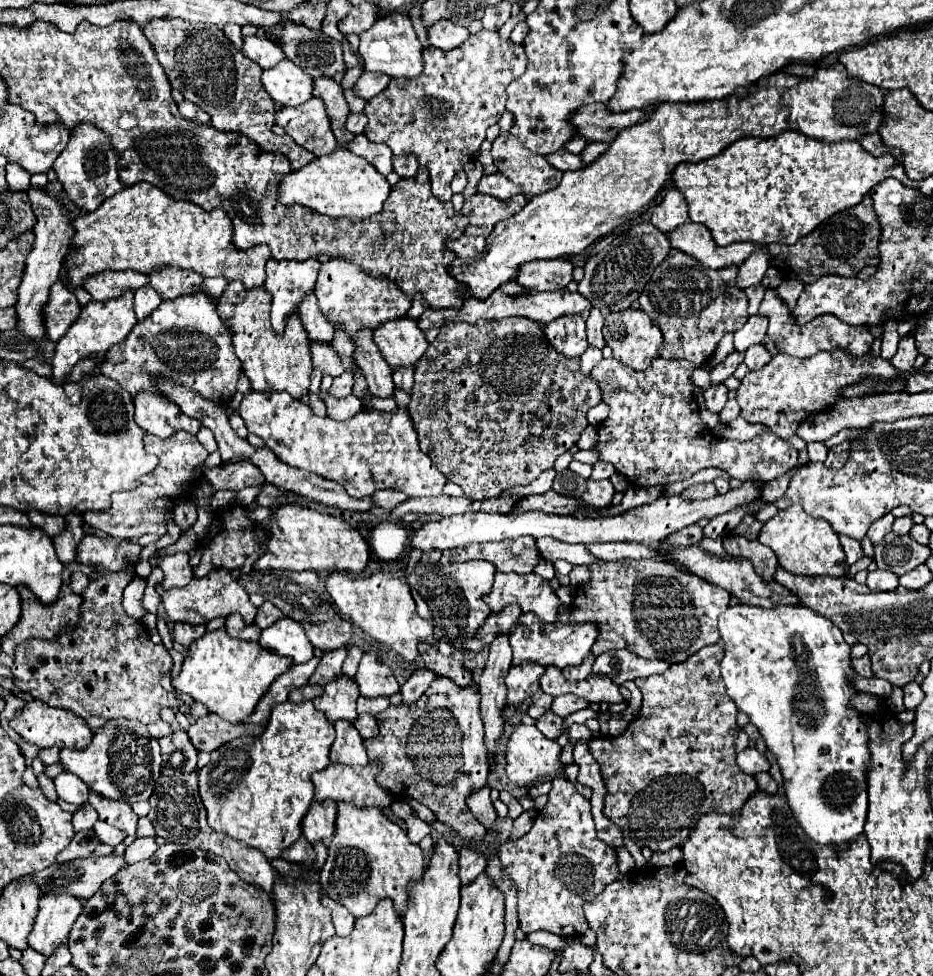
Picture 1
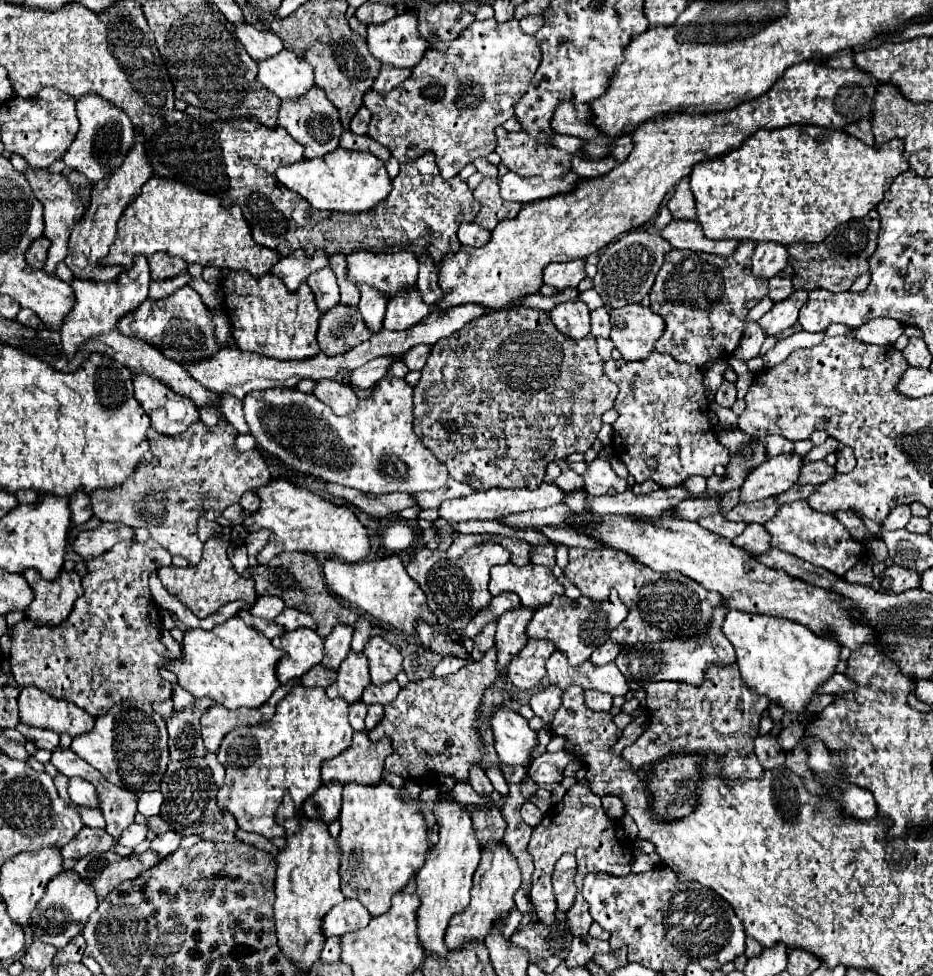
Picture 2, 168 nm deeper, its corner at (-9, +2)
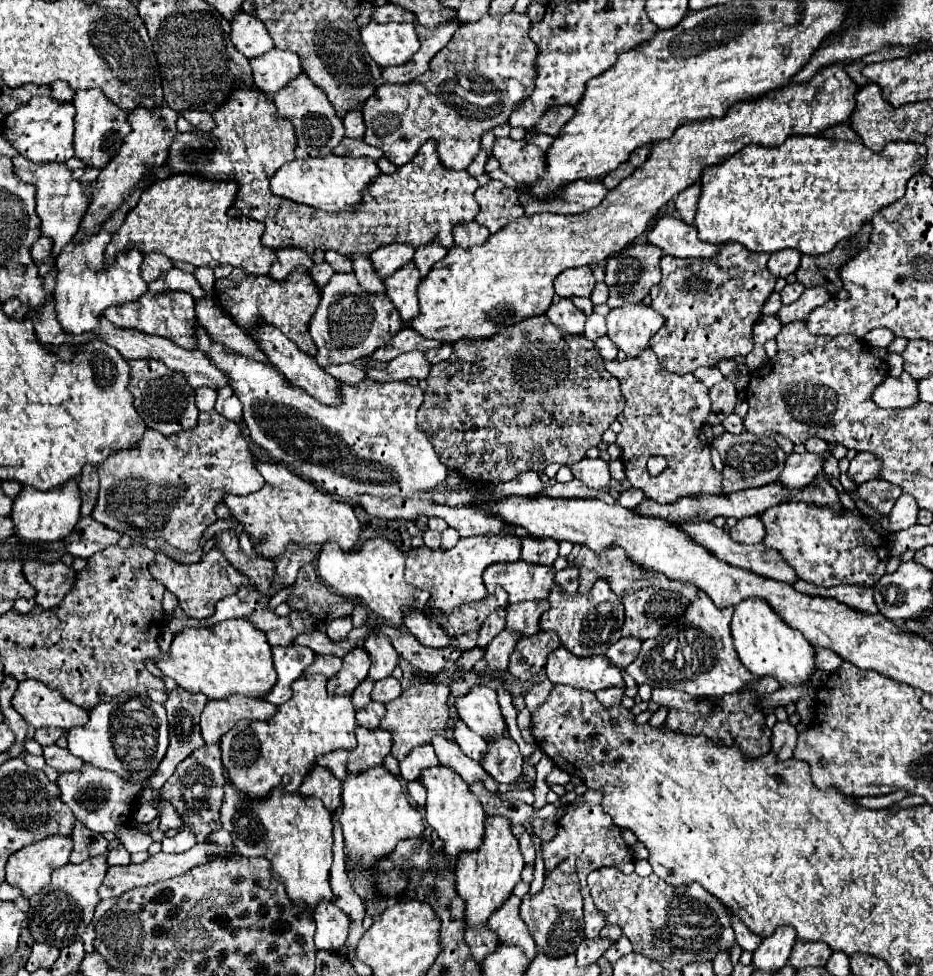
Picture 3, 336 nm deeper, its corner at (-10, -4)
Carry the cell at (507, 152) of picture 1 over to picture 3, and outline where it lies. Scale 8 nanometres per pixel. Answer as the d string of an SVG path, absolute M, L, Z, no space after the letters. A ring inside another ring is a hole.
M498 138L494 142L494 158L516 184L536 182L546 170L546 152L526 140L516 142L512 138Z

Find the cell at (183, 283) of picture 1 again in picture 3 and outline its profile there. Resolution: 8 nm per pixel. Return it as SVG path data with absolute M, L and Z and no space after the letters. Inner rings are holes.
M158 252L146 254L142 262L142 278L146 278L146 282L154 282L172 268L174 268L172 260L166 258L164 254L158 254Z

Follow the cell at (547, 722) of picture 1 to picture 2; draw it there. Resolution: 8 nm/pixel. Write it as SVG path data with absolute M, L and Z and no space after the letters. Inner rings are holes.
M549 686L545 690L535 692L535 696L531 698L531 708L535 712L535 716L539 716L545 724L545 728L549 728L557 708L561 706L561 690L557 686Z

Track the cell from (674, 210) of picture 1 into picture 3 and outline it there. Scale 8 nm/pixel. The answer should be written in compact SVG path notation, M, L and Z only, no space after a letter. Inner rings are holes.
M692 184L690 188L682 190L676 198L676 210L680 212L682 220L686 224L694 224L694 214L696 214L696 204L698 204L698 194L700 194L700 184Z

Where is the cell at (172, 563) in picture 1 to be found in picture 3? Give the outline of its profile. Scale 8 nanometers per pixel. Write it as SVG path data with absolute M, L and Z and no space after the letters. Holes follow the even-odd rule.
M202 412L194 430L182 434L162 436L156 430L146 430L142 442L134 450L122 450L102 466L98 466L100 492L92 518L108 528L116 528L132 538L164 538L168 544L182 552L196 552L204 530L216 522L214 508L224 500L224 494L250 494L264 486L264 478L256 470L254 454L244 440L236 422L220 416L218 412Z

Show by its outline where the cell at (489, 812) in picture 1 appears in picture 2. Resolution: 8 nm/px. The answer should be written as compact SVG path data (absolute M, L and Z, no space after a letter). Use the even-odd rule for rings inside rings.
M473 766L469 770L469 782L475 792L493 792L493 784L489 782L489 778L485 776L481 766Z

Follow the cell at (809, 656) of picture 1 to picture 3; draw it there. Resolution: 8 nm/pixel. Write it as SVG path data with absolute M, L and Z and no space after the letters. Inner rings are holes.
M744 600L734 606L732 616L732 642L738 652L740 662L750 670L756 678L772 676L780 686L800 686L812 678L816 672L816 650L802 636L802 632L788 626L764 600Z

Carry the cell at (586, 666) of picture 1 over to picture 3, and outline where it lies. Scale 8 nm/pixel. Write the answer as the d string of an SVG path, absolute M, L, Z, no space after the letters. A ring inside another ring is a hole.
M620 638L616 644L612 644L608 648L606 658L610 660L612 666L624 670L630 662L634 662L640 646L642 646L642 640L638 640L638 638Z

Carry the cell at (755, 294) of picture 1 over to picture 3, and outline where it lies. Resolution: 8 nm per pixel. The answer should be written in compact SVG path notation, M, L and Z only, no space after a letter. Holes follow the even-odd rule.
M794 282L794 284L786 284L784 290L780 292L780 298L782 298L782 304L792 304L798 300L798 296L804 292L804 286L800 282Z

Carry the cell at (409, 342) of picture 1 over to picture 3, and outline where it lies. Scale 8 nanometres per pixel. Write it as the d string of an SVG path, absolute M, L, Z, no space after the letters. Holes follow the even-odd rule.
M404 266L398 270L398 274L392 274L386 278L386 296L398 310L402 324L410 326L414 318L418 318L418 286L420 286L420 274L416 266Z

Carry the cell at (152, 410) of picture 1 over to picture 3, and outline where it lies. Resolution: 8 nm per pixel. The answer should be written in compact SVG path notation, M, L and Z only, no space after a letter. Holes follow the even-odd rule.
M128 360L130 372L130 392L134 396L134 408L142 414L148 428L170 436L182 430L192 430L198 424L198 408L194 404L194 388L182 378L182 374L168 370L158 360Z

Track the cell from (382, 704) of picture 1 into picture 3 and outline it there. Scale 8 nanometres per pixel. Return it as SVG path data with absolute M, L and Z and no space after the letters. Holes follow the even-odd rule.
M390 676L390 678L378 680L378 682L374 684L374 690L372 690L372 700L374 700L374 702L388 704L390 700L398 698L398 696L400 696L400 692L402 692L400 682L398 682L394 676Z

